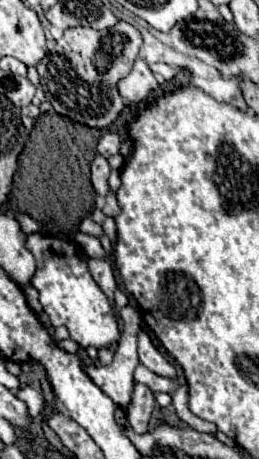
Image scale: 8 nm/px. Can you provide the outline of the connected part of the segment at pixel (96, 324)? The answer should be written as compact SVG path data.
M29 234L25 240L25 248L35 256L37 270L31 278L31 286L39 292L39 302L49 316L53 328L67 326L71 340L75 340L83 348L103 348L111 342L119 340L119 328L115 322L113 308L101 288L93 282L85 258L79 254L73 242L45 236L45 234Z

